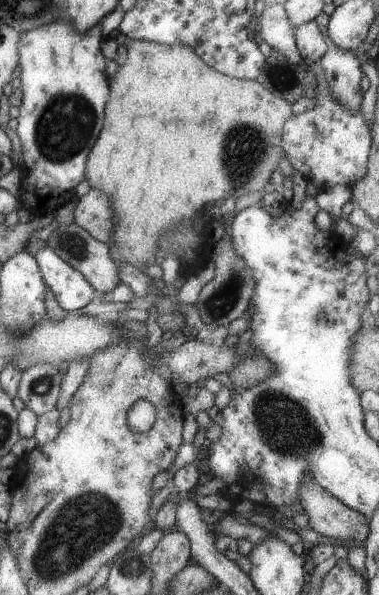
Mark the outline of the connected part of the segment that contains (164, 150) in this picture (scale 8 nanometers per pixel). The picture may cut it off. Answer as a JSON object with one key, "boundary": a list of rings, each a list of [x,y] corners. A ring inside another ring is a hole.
{"boundary":[[[130,41],[126,45],[127,58],[125,62],[121,66],[118,66],[117,71],[108,79],[109,94],[104,106],[103,124],[97,140],[90,147],[83,176],[87,184],[89,184],[89,188],[101,190],[101,192],[105,192],[111,198],[111,208],[115,212],[115,226],[111,230],[113,244],[109,246],[109,250],[113,262],[116,265],[125,262],[125,264],[130,264],[140,269],[142,266],[145,267],[153,264],[153,262],[159,263],[160,259],[158,261],[156,260],[156,251],[157,240],[161,238],[161,234],[173,232],[185,218],[187,220],[195,220],[201,214],[201,210],[203,210],[203,213],[206,211],[209,212],[210,208],[213,207],[211,204],[217,202],[217,198],[222,202],[228,196],[238,198],[248,192],[259,192],[269,182],[272,173],[278,168],[277,166],[281,156],[282,148],[280,142],[282,126],[285,124],[287,118],[292,115],[292,112],[289,103],[280,98],[275,98],[273,94],[259,84],[259,81],[238,79],[221,74],[209,68],[204,62],[201,62],[201,58],[189,46],[185,46],[185,44],[179,44],[177,41],[174,41],[170,45],[151,41]]]}

